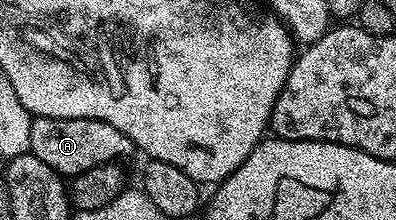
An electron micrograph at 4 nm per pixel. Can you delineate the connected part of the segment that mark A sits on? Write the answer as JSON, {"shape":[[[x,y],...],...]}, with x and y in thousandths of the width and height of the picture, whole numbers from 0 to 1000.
{"shape":[[[109,527],[83,532],[78,555],[73,705],[101,718],[101,736],[111,736],[119,755],[131,755],[131,773],[141,773],[146,795],[159,809],[199,800],[255,745],[316,732],[316,709],[338,686],[336,645],[313,609],[303,609],[303,591],[293,591],[293,573],[273,573],[273,555],[253,555],[232,536],[111,536]]]}

